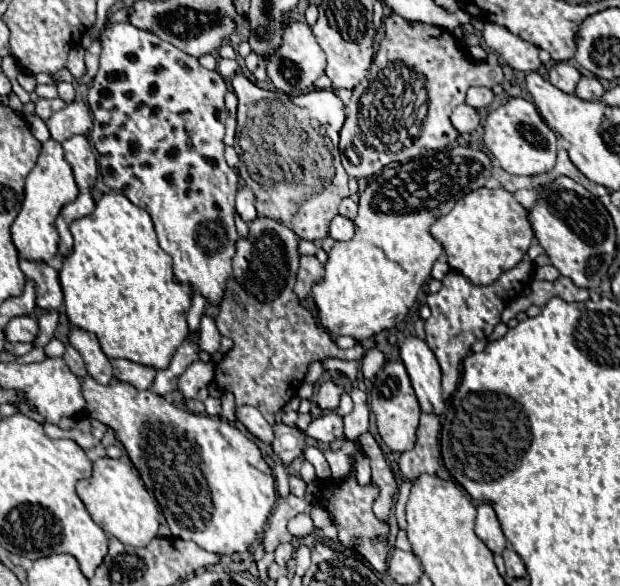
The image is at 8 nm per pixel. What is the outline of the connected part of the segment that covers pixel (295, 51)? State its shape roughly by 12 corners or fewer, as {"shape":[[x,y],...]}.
{"shape":[[283,23],[279,49],[261,57],[271,83],[301,95],[325,55],[307,23]]}

